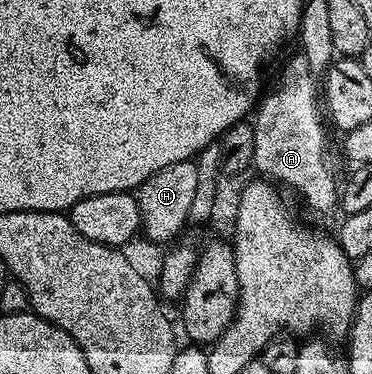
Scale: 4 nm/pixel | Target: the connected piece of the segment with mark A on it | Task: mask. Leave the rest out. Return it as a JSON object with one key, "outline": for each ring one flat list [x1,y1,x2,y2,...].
{"outline":[[294,54,277,72,273,85,260,97,251,123,255,130,255,154,253,168,264,179,280,186,290,188,317,216,325,216,339,204,339,184,333,181,333,172,325,161,325,128,321,125,323,112,319,107,319,86,313,82,315,73,309,69,304,56]]}

